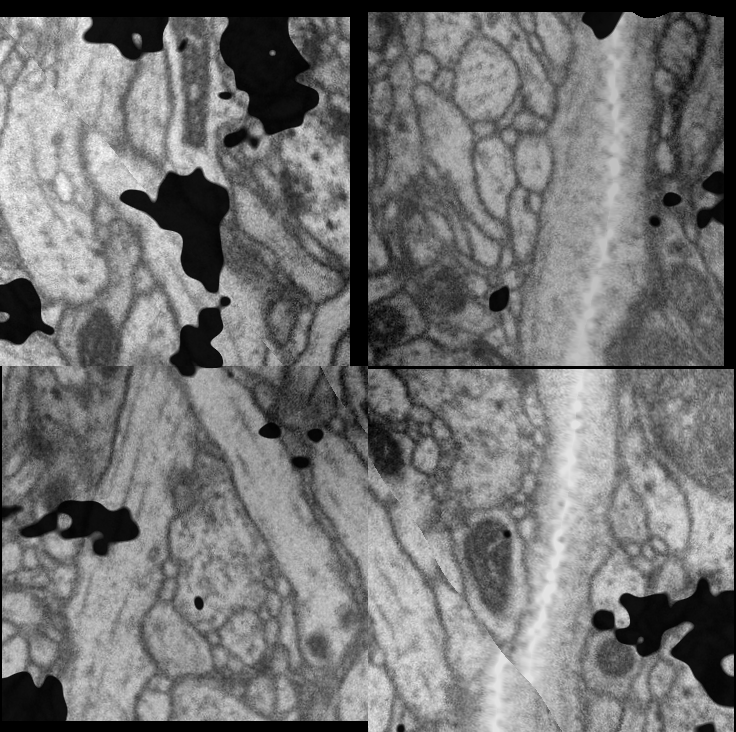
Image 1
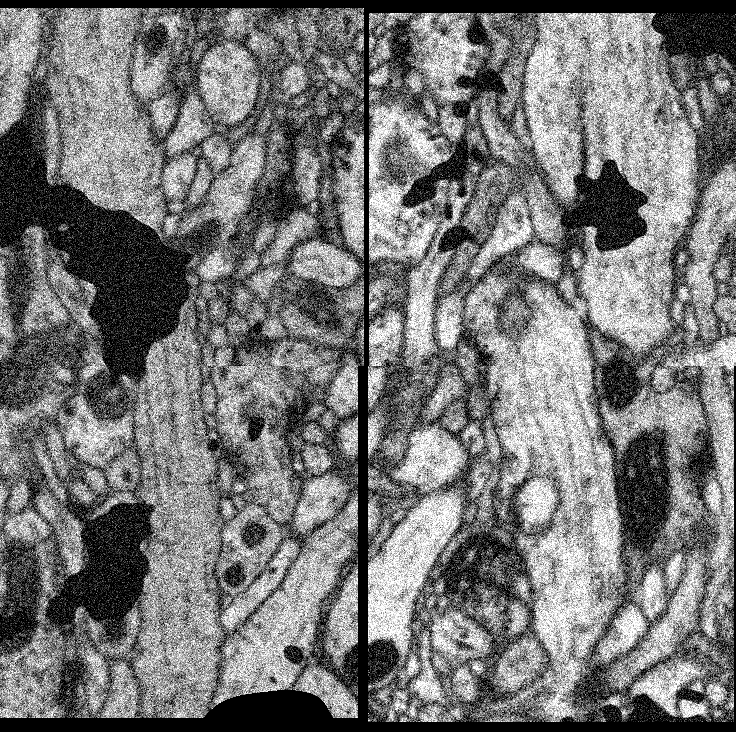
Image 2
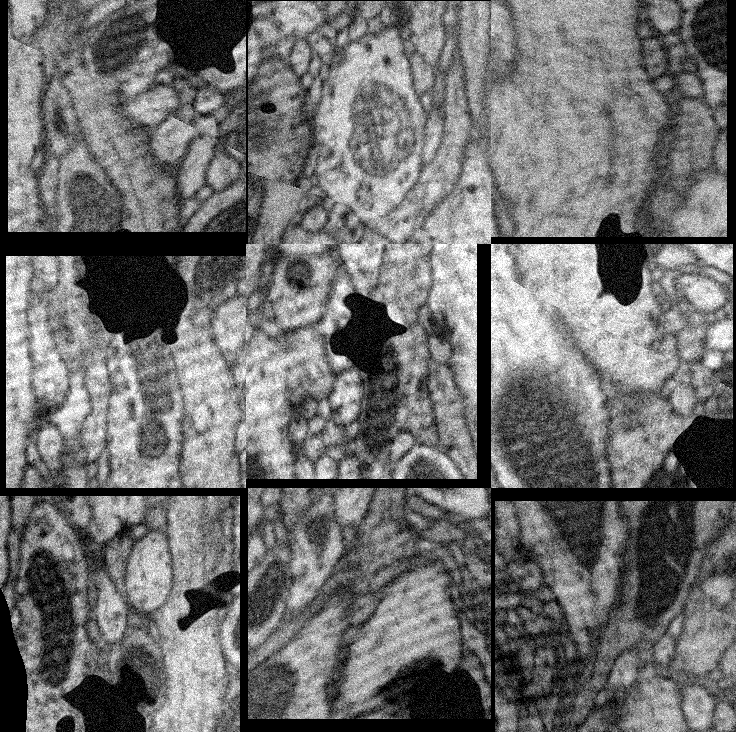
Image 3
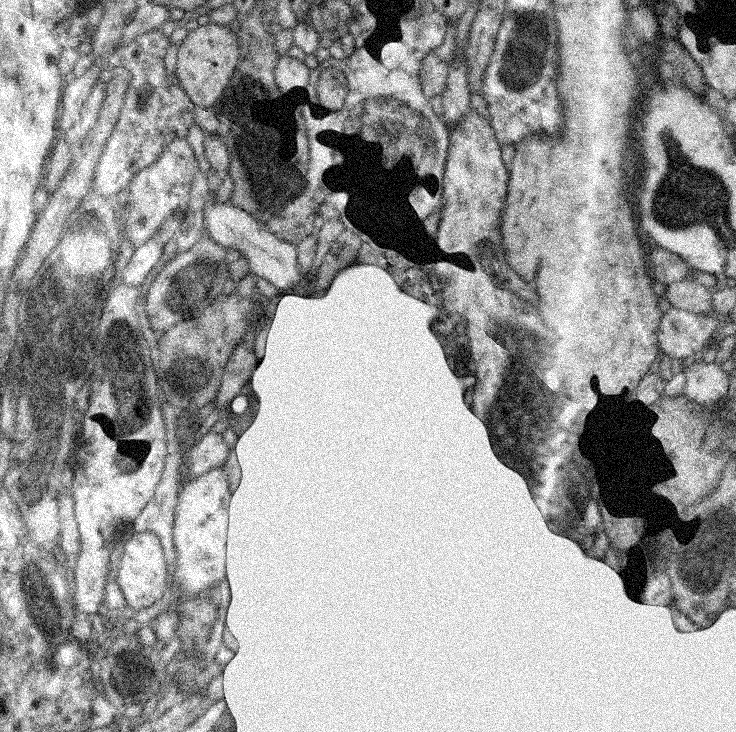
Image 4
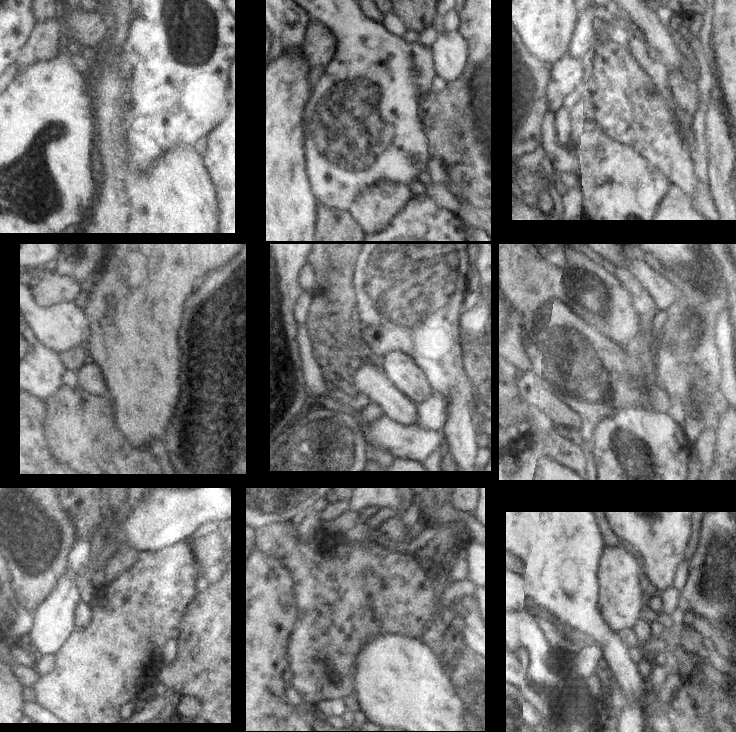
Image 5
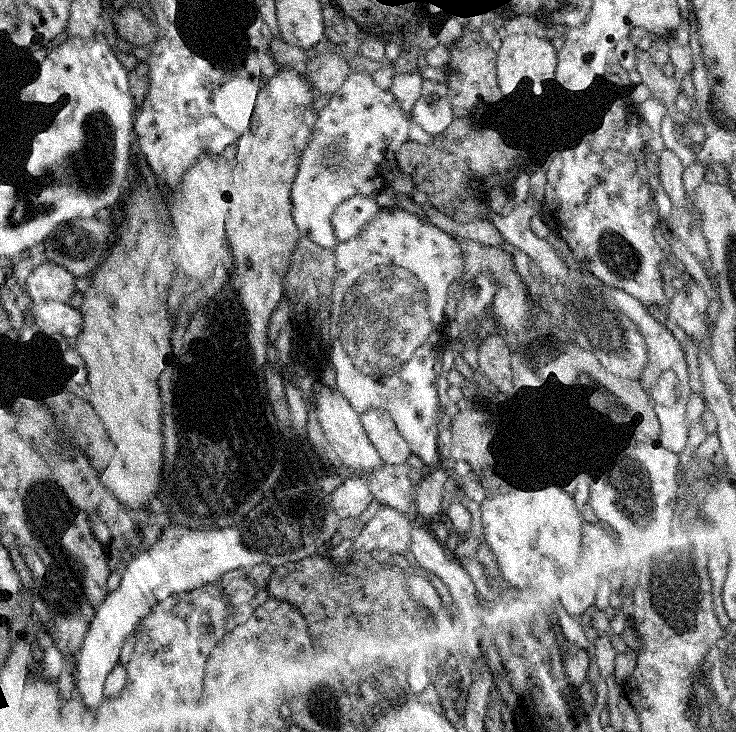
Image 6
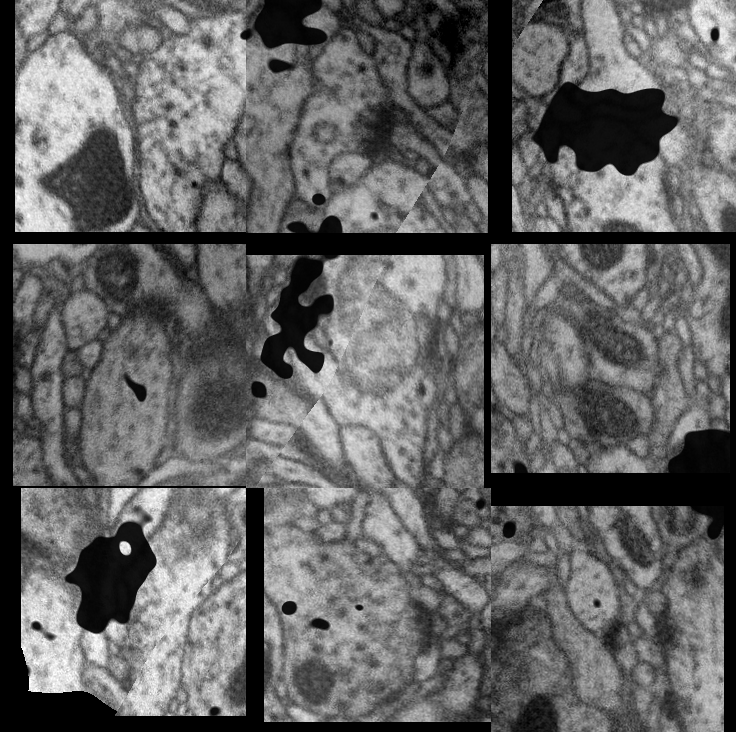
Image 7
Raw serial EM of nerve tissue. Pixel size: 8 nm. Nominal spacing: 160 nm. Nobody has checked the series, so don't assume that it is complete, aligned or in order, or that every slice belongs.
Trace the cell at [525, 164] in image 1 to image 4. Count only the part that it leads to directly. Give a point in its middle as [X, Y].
[277, 262]

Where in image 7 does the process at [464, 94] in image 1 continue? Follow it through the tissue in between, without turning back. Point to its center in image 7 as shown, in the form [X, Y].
[534, 53]

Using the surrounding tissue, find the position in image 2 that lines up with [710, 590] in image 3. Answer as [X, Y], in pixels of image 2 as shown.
[696, 540]

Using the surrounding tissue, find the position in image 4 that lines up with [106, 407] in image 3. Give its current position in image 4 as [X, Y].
[79, 416]

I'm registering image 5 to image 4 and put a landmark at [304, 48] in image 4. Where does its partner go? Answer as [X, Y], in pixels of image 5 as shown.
[438, 25]

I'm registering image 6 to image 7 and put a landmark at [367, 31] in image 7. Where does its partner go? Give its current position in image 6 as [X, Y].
[377, 72]

